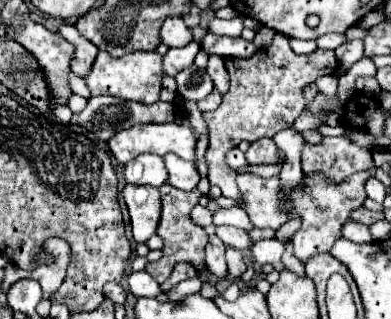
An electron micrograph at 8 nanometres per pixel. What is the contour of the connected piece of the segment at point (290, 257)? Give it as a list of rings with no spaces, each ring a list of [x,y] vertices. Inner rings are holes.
[[[291,241],[285,243],[285,251],[282,255],[281,261],[286,269],[296,273],[300,277],[307,276],[304,264],[294,255],[293,244]]]

